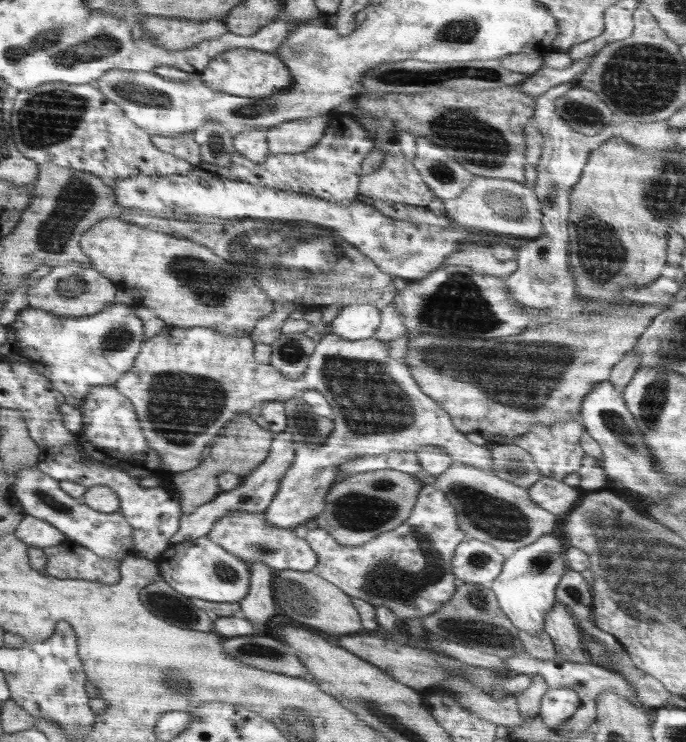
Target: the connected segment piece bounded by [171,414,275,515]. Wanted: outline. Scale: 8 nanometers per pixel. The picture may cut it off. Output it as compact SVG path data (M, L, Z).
M249 414L235 416L222 431L218 432L216 438L208 446L204 459L196 468L172 475L171 487L174 488L174 492L178 494L181 501L182 514L190 514L198 506L210 502L221 492L217 477L221 473L228 471L245 478L257 466L260 466L268 456L274 435L270 430L264 430L258 426L256 421L250 419Z

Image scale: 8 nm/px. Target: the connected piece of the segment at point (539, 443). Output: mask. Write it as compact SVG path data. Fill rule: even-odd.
M568 418L568 421L558 422L552 427L534 426L530 434L516 438L515 445L527 450L533 458L533 463L539 468L541 474L556 480L563 480L567 474L577 472L582 464L582 457L585 455L580 447L580 437L585 432L585 428L578 420Z

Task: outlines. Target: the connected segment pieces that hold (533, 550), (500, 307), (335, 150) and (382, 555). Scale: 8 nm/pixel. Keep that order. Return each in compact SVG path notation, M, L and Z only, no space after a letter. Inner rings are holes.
M548 533L531 545L519 548L511 557L506 557L502 571L489 585L495 594L502 612L517 629L528 634L544 633L547 612L555 605L555 590L562 575L568 571L564 552L567 542L556 534Z
M465 264L442 266L433 270L426 278L410 282L403 290L396 290L390 304L402 314L408 340L419 337L421 333L452 341L504 338L520 334L530 322L530 312L524 312L526 307L510 297L501 277L480 274Z
M330 111L327 116L328 127L322 138L310 150L300 154L269 152L263 163L252 162L235 150L231 154L232 175L256 186L290 190L306 196L316 196L340 206L350 206L358 200L357 186L360 176L363 175L361 164L374 147L373 138L360 123L357 123L354 114Z
M424 485L417 496L409 517L390 532L376 535L360 546L344 546L336 542L323 528L309 530L303 538L317 554L313 572L324 580L340 587L351 597L386 607L400 618L422 617L436 612L456 590L458 579L452 574L452 557L456 547L463 541L465 532L459 527L457 514L448 498L433 485Z

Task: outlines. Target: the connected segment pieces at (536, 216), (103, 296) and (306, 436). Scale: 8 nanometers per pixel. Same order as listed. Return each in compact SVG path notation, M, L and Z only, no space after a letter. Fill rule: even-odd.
M474 176L472 182L456 197L443 201L446 215L461 226L510 236L543 236L541 204L527 184L512 179Z
M74 261L64 266L55 266L42 277L36 286L28 291L29 307L48 311L60 317L86 317L100 314L106 306L113 305L119 286L109 278L102 276L93 267Z
M301 394L283 402L288 414L286 430L290 430L296 445L307 443L308 446L316 446L326 442L334 429L331 418L314 414L313 408Z

